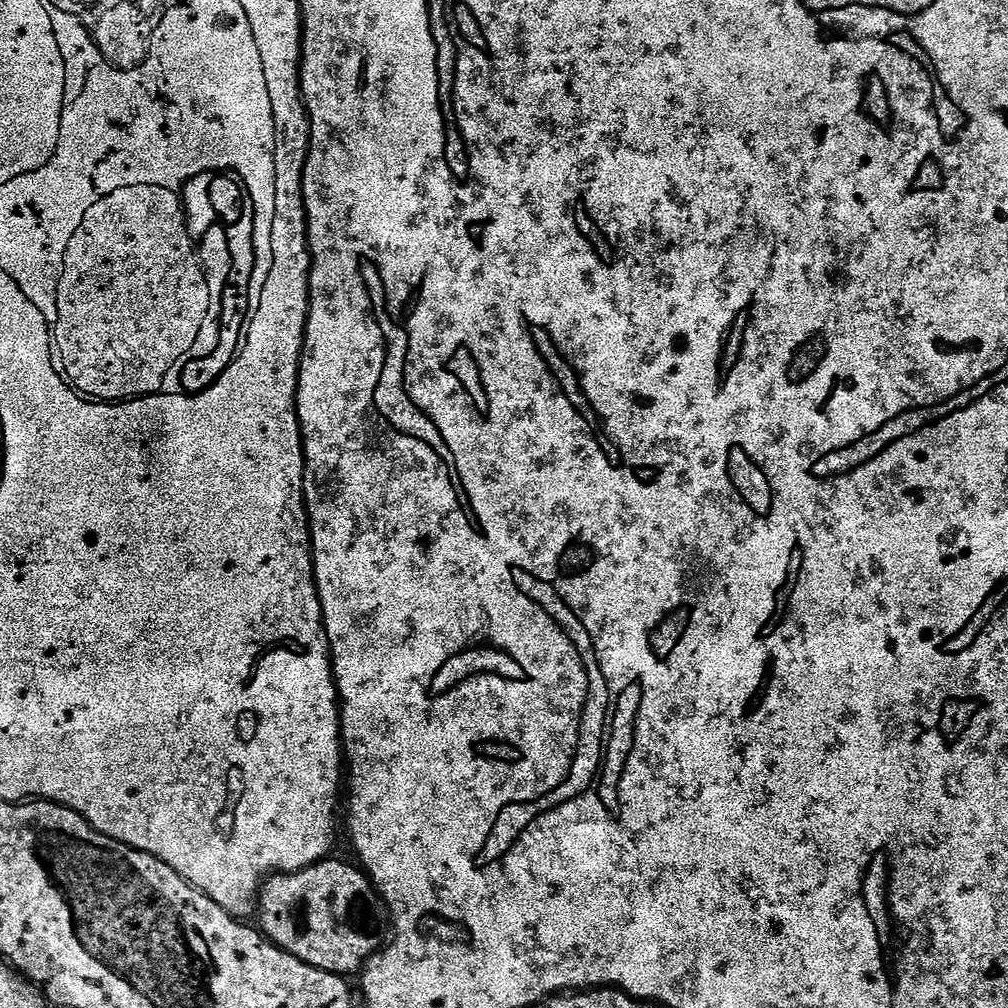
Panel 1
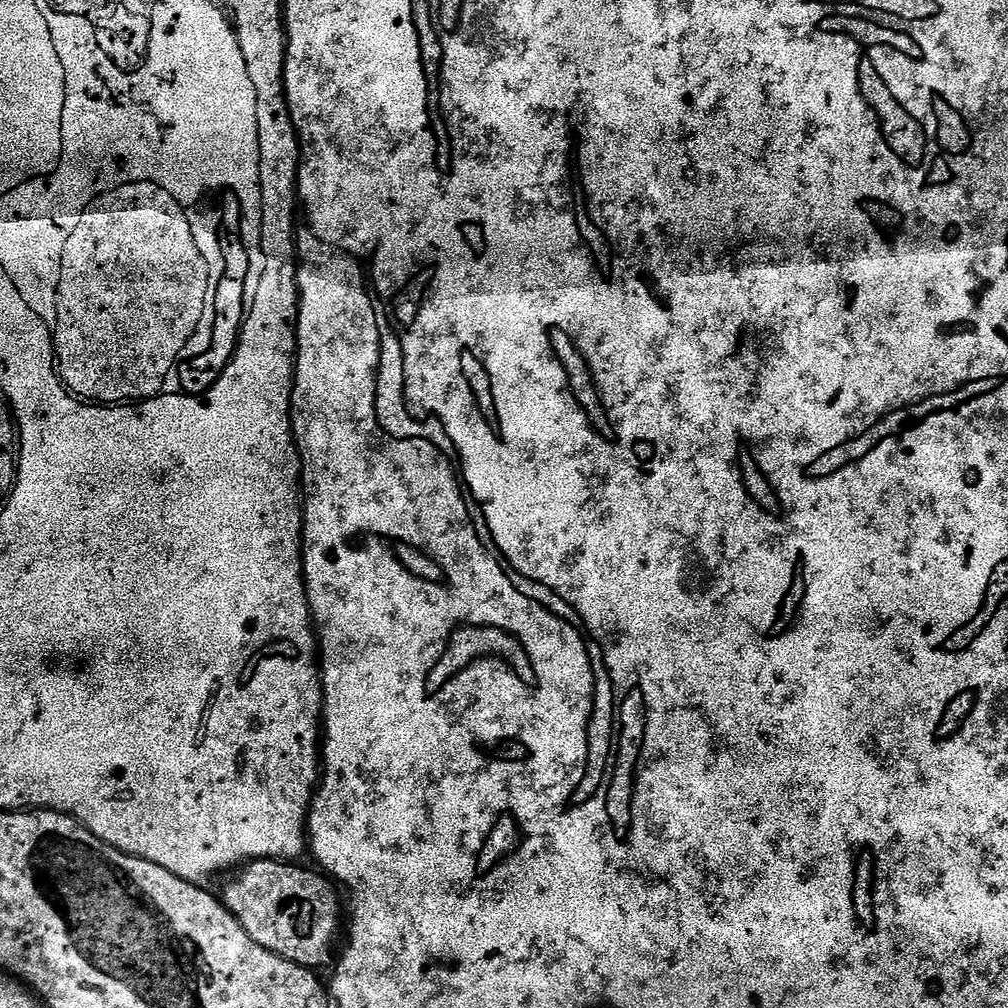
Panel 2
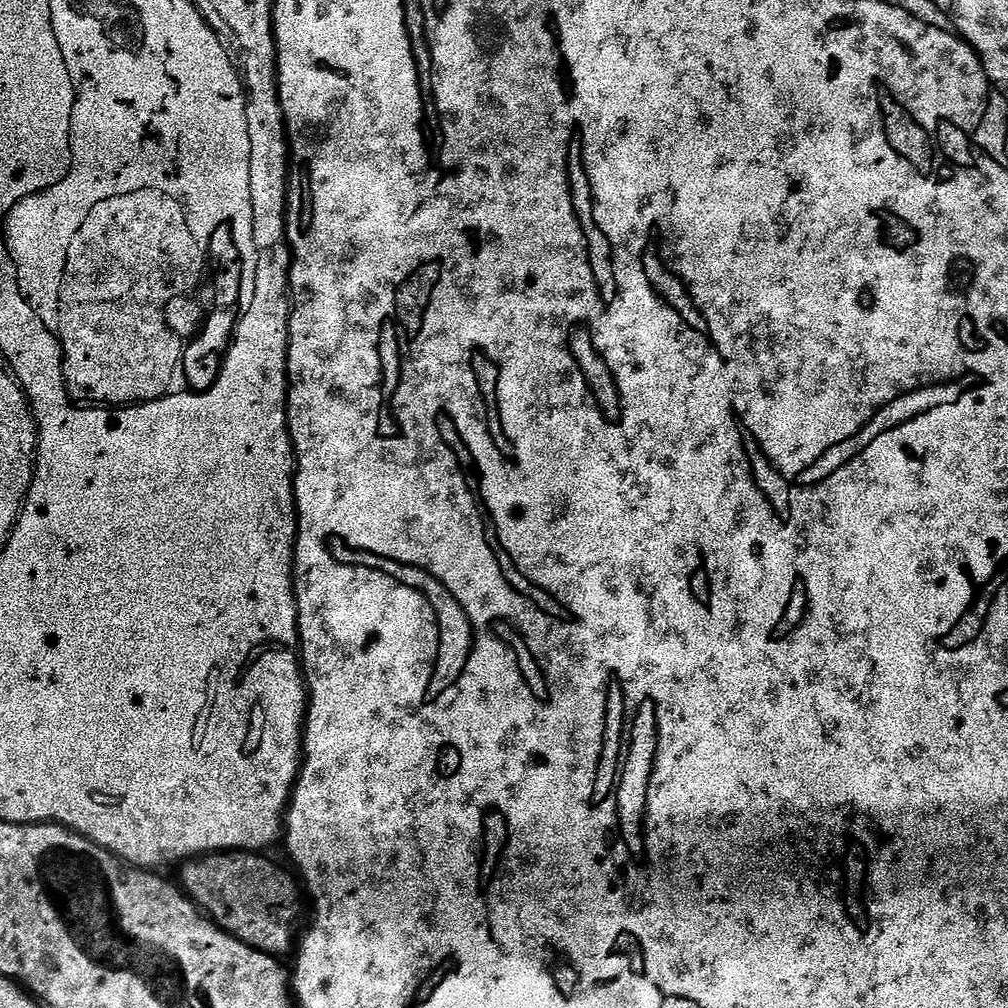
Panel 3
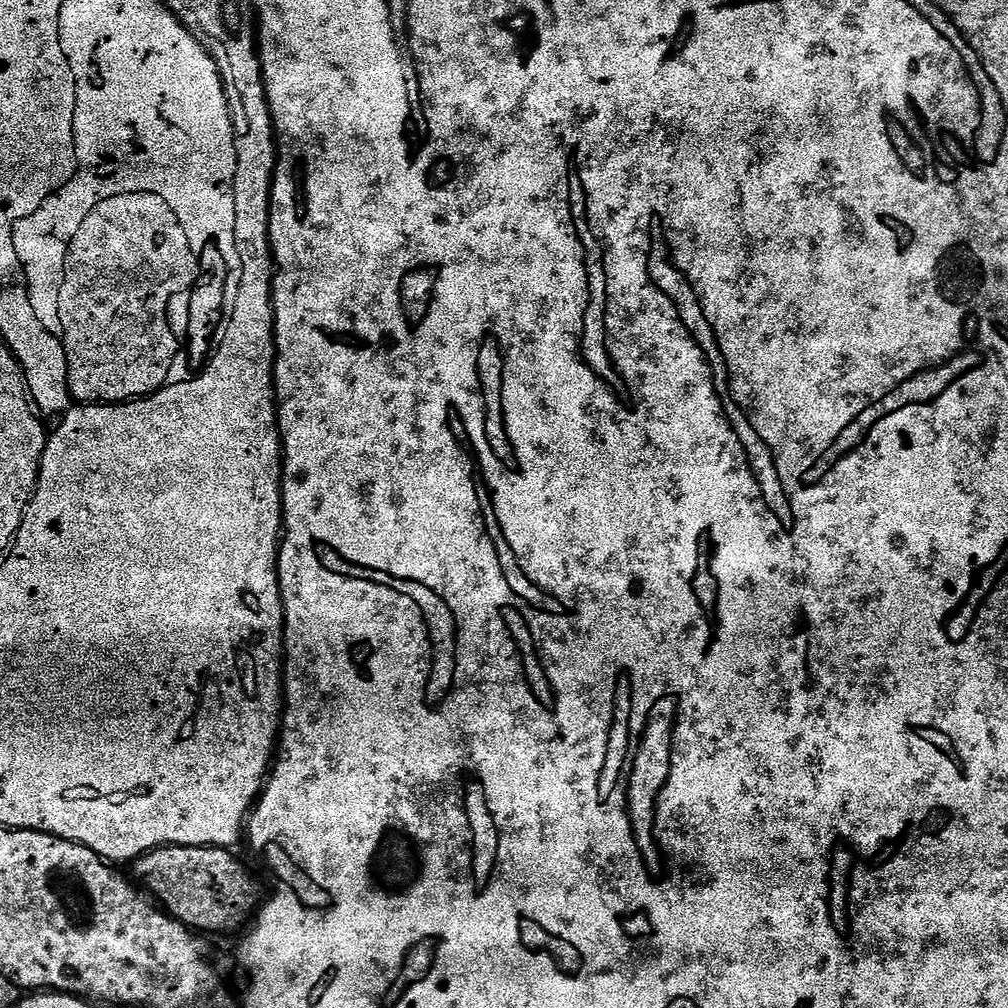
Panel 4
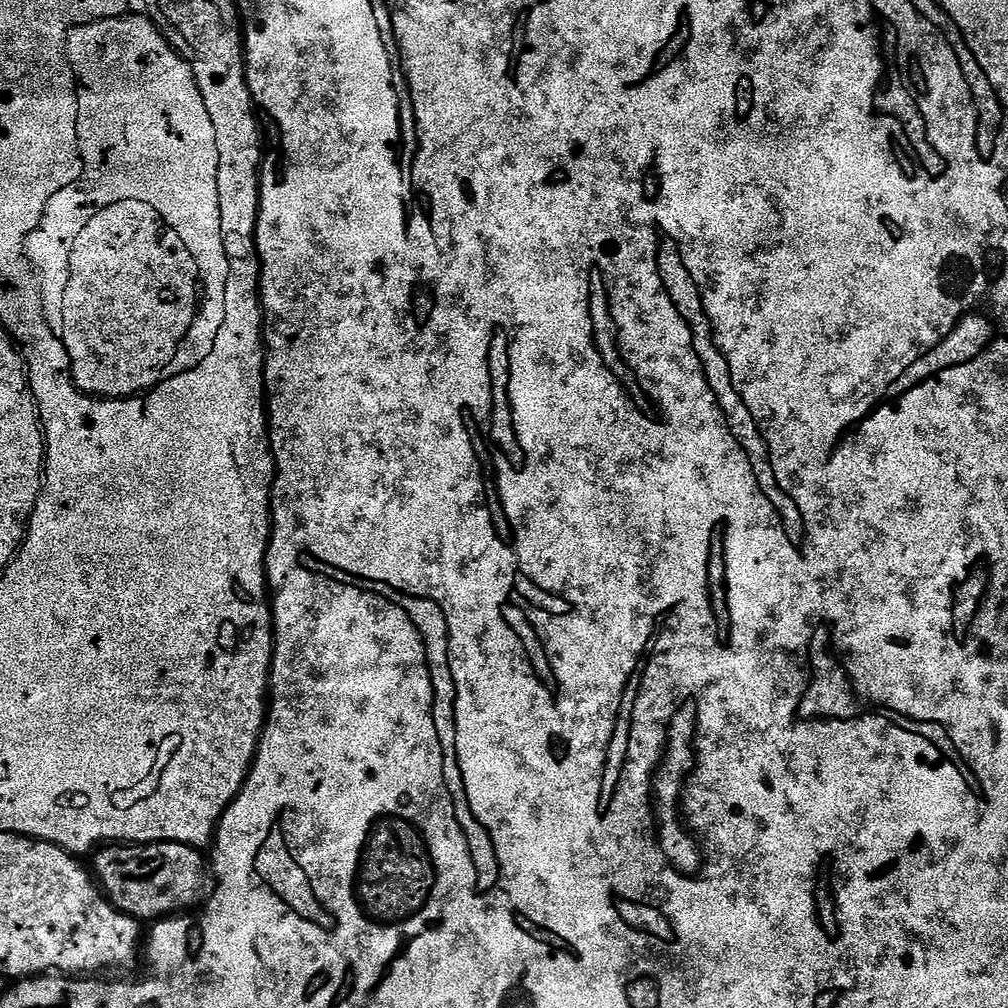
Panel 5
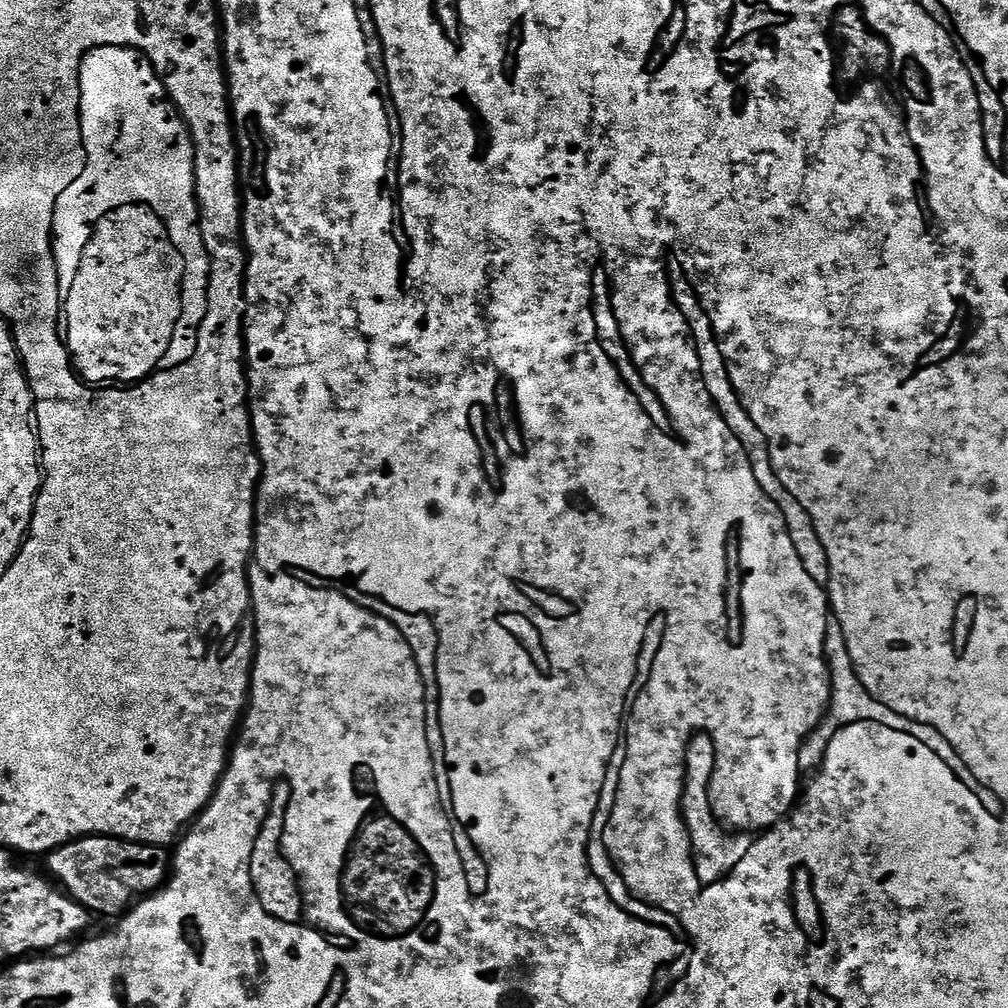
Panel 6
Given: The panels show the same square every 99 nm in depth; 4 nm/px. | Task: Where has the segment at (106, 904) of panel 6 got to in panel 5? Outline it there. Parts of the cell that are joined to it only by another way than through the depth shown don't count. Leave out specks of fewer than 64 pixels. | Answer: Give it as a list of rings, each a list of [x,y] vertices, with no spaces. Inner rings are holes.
[[[161,840],[158,844],[116,842],[101,847],[95,853],[94,879],[100,885],[101,892],[120,912],[141,922],[163,920],[187,913],[205,899],[206,856],[200,852],[203,851],[199,847],[173,840]]]

